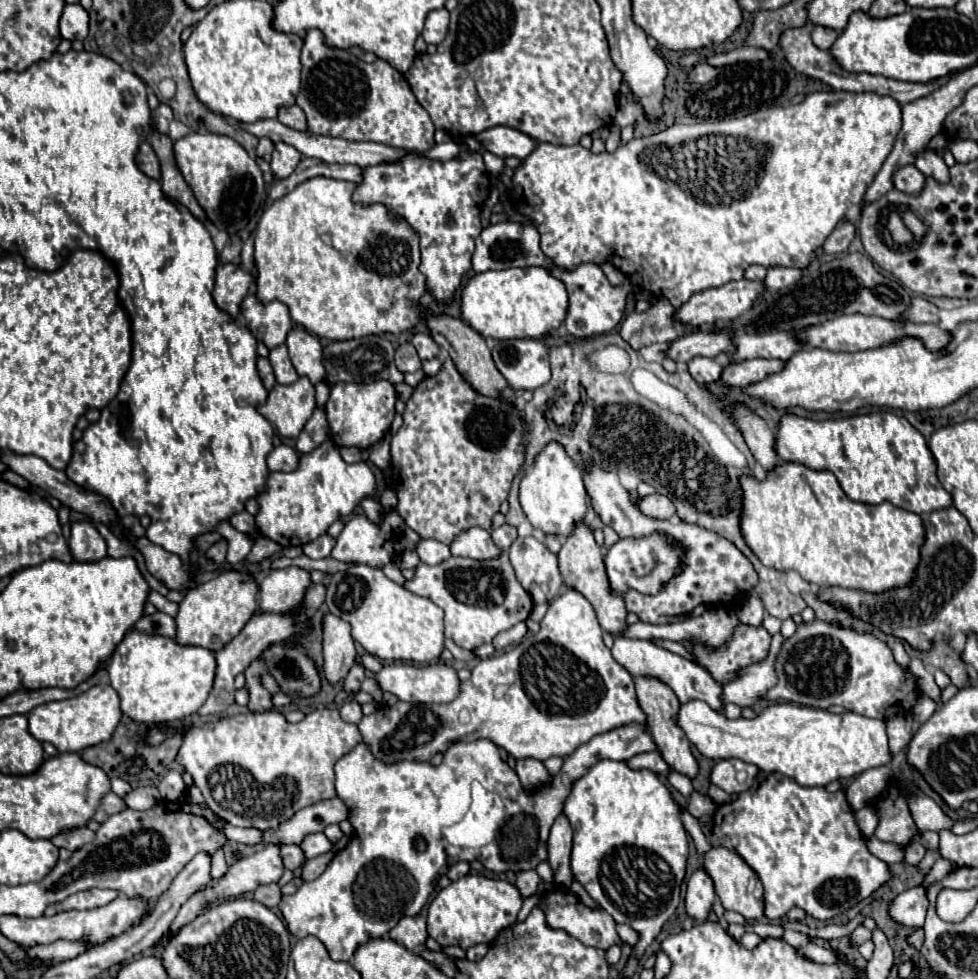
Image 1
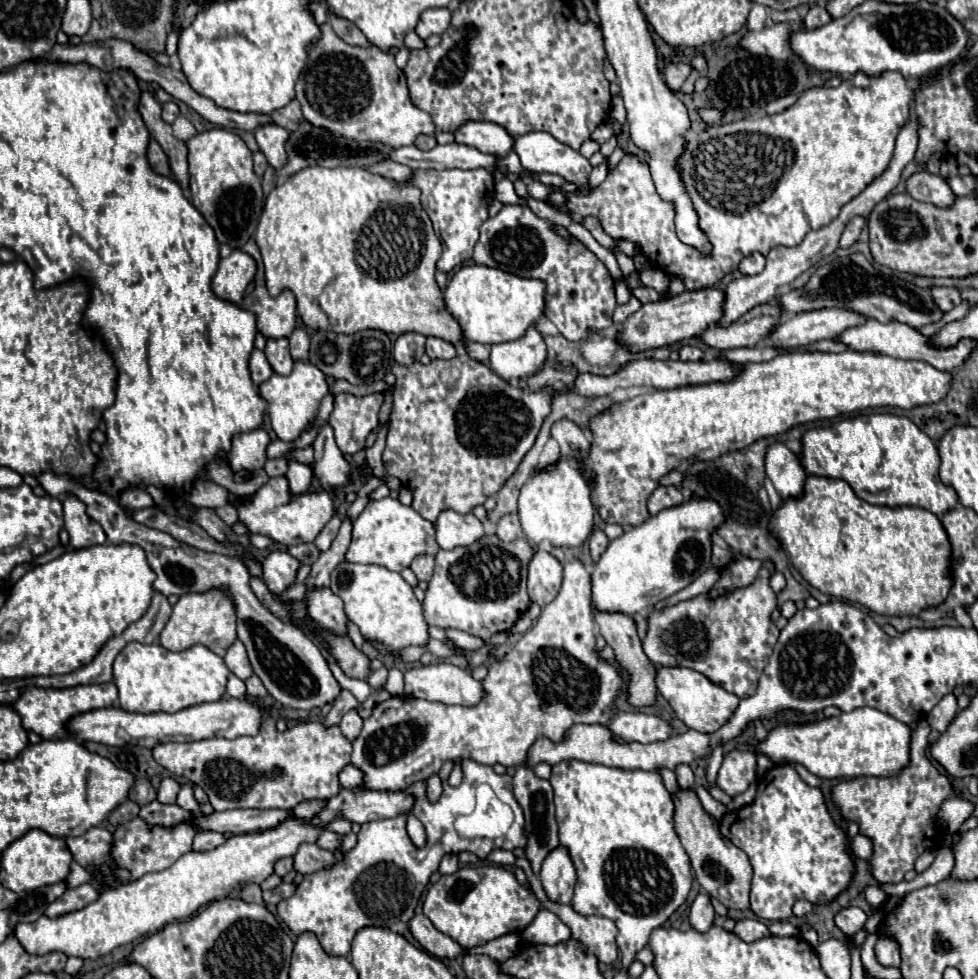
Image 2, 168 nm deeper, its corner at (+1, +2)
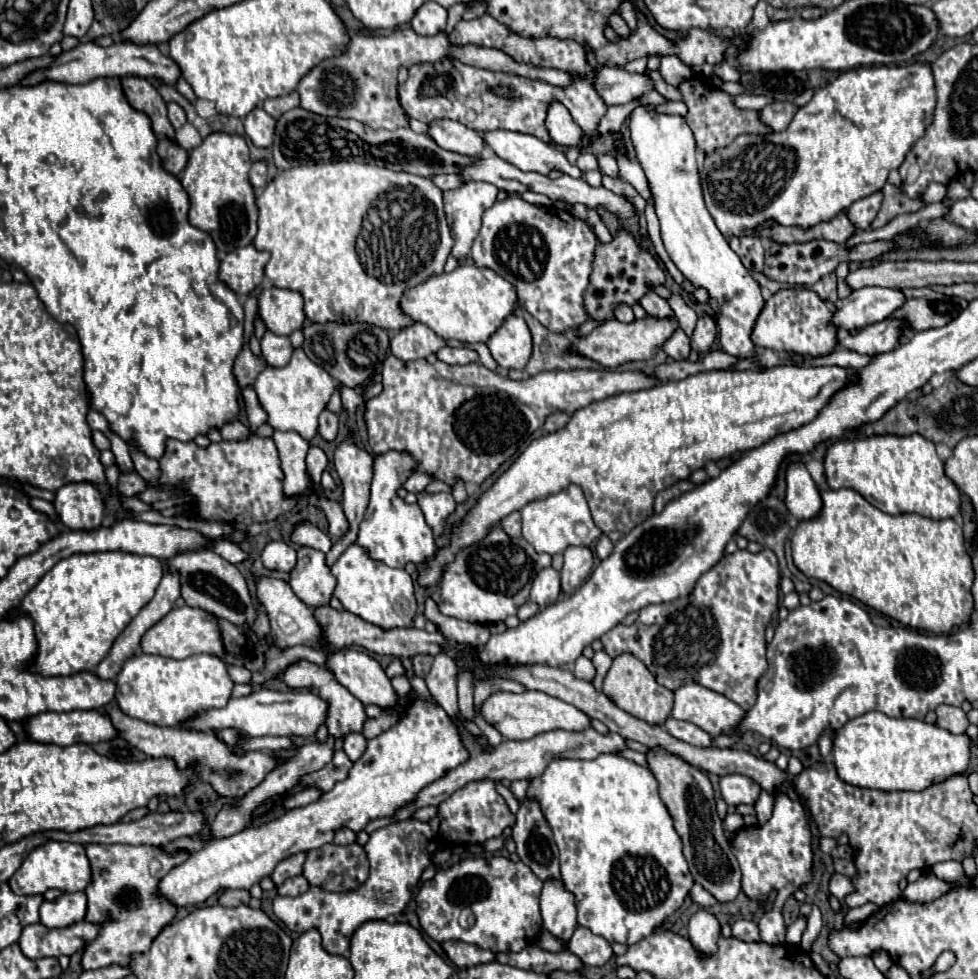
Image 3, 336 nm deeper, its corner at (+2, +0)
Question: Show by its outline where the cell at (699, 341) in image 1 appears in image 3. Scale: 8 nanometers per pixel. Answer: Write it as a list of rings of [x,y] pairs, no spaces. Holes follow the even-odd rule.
[[[803,288],[779,290],[765,302],[751,330],[751,340],[755,342],[755,346],[771,348],[775,352],[791,352],[791,354],[797,352],[797,354],[807,354],[817,358],[837,348],[837,332],[829,324],[829,320],[831,320],[831,310],[815,292]]]

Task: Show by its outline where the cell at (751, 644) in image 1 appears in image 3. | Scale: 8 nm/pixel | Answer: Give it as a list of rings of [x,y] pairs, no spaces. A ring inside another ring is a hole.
[[[767,548],[759,554],[737,550],[703,574],[687,598],[645,606],[633,626],[617,624],[601,636],[601,642],[611,658],[623,652],[637,656],[669,690],[697,682],[749,710],[757,698],[757,680],[767,672],[765,628],[777,610],[777,600],[779,564],[775,552]]]

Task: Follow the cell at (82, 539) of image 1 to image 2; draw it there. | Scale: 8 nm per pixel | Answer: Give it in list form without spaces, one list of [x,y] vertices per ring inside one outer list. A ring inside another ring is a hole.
[[[68,494],[62,500],[62,506],[64,506],[64,522],[72,548],[90,548],[106,542],[106,534],[102,526],[86,514],[84,502],[80,502],[74,494]]]

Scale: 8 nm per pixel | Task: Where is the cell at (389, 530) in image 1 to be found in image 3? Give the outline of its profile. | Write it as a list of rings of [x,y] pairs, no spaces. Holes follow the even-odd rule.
[[[387,452],[383,456],[375,456],[375,474],[373,474],[373,484],[371,484],[371,498],[369,498],[369,506],[365,512],[365,518],[359,526],[359,536],[357,536],[357,544],[363,546],[369,554],[369,558],[381,560],[391,568],[405,568],[407,562],[425,562],[431,560],[437,552],[435,546],[435,536],[431,532],[431,528],[425,522],[423,512],[419,510],[419,506],[415,504],[405,504],[399,496],[397,490],[403,486],[403,482],[413,474],[415,468],[415,460],[409,454],[401,454],[401,452]]]

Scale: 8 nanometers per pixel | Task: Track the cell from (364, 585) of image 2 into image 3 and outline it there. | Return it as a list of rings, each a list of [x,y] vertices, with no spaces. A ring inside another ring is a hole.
[[[351,544],[331,566],[331,574],[337,578],[335,596],[347,612],[353,612],[383,630],[411,626],[417,612],[417,602],[413,596],[413,578],[405,570],[389,568],[379,560],[371,560],[361,546]]]

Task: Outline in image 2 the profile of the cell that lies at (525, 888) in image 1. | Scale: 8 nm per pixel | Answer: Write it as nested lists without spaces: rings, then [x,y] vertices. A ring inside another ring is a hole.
[[[502,848],[492,850],[486,858],[488,858],[488,862],[502,864],[502,866],[506,866],[506,864],[514,864],[514,862],[516,862],[516,856],[514,856],[510,850],[502,850]]]

